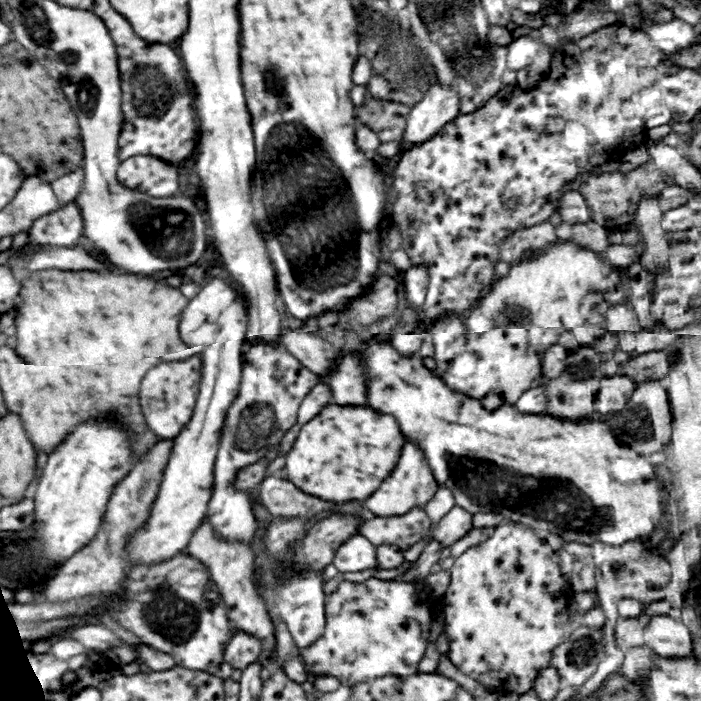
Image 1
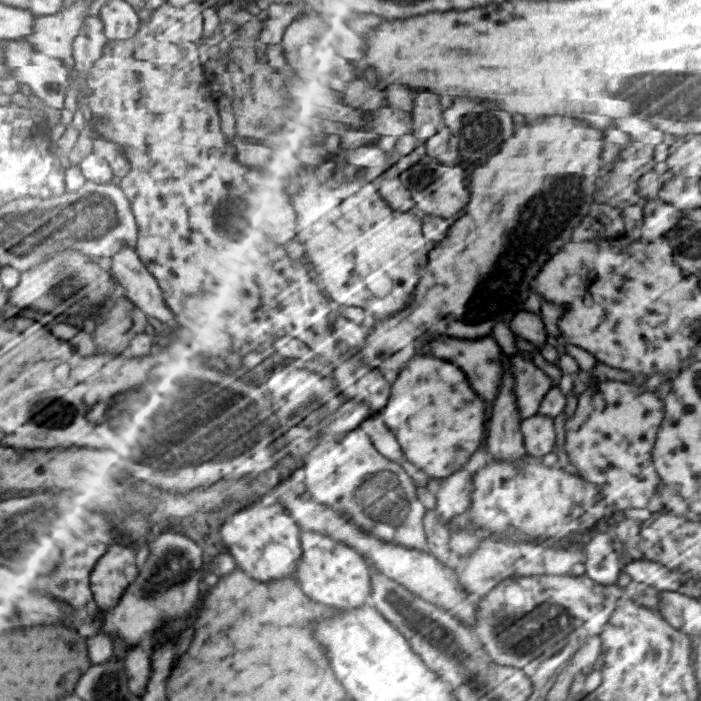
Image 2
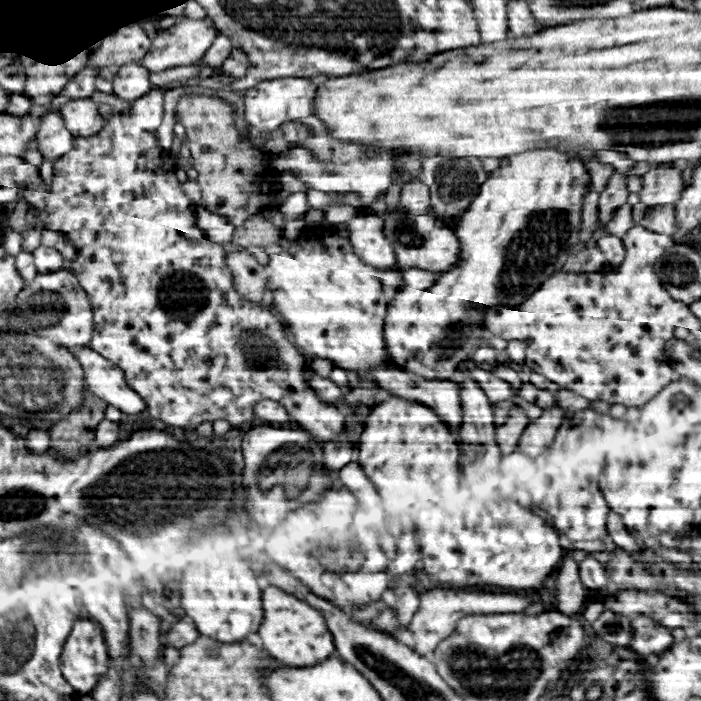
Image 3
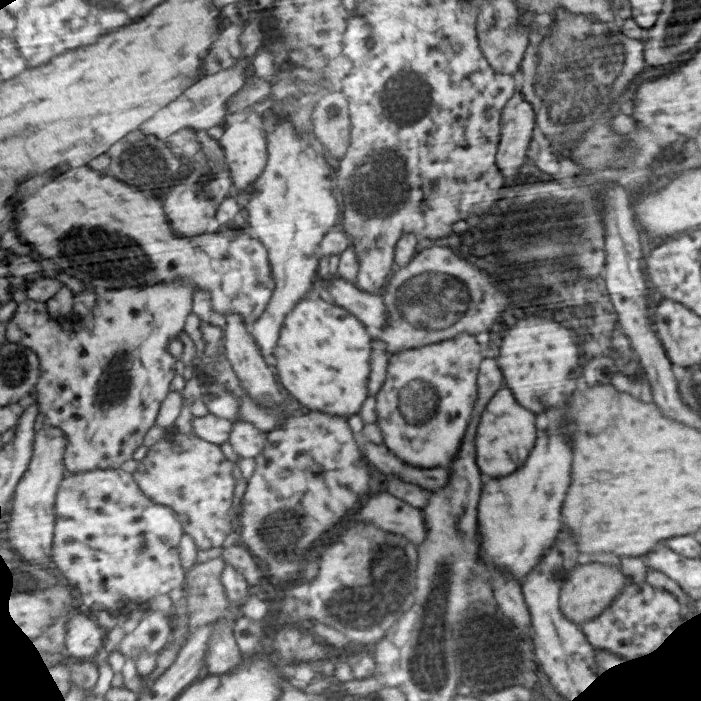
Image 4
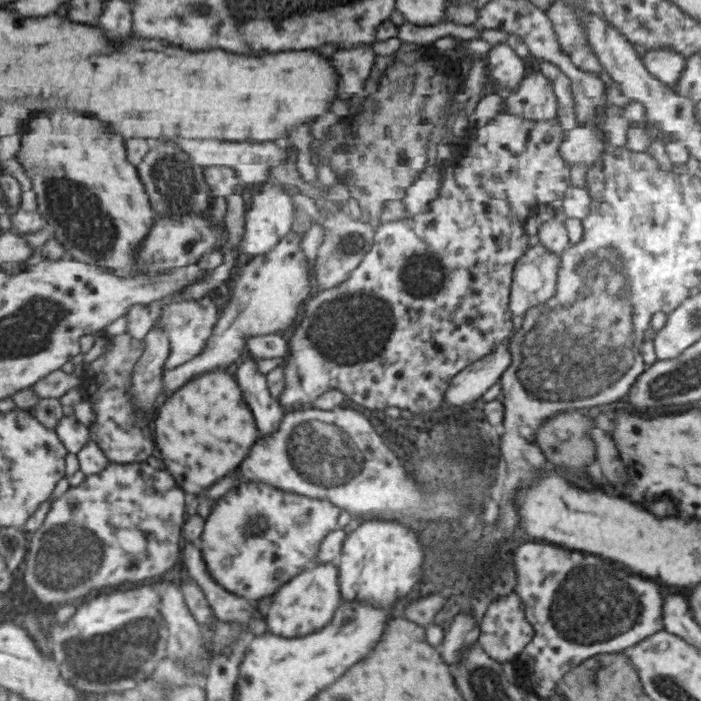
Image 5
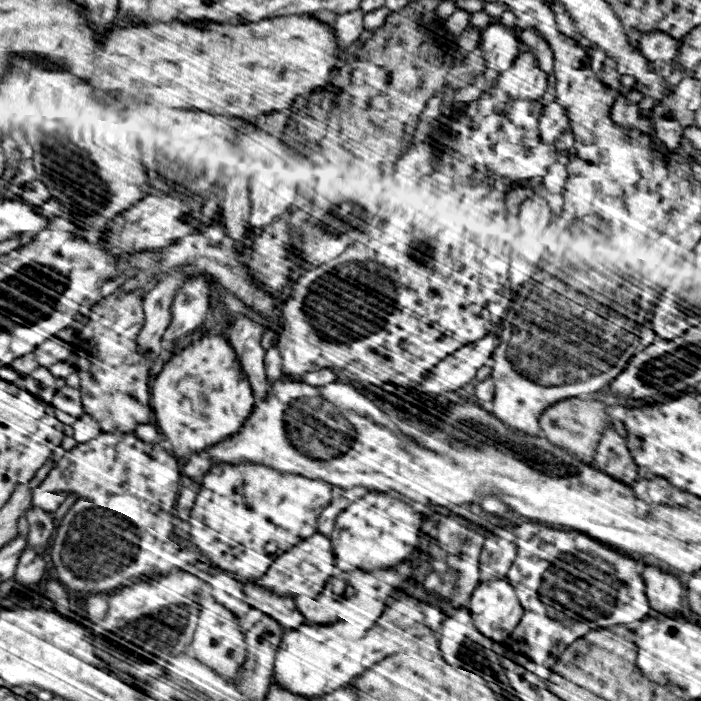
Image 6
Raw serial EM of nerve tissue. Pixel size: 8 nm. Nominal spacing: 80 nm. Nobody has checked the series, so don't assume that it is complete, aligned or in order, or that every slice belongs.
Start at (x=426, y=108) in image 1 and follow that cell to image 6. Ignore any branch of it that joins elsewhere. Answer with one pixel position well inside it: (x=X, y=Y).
(x=460, y=368)

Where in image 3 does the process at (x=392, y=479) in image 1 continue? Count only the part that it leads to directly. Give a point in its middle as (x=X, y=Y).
(x=335, y=310)

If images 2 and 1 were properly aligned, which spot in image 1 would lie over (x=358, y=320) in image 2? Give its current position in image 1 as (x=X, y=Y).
(x=422, y=354)

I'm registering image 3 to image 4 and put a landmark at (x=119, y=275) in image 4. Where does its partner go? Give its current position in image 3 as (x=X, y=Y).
(x=543, y=263)

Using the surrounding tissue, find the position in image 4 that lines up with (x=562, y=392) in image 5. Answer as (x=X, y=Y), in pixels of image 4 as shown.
(x=588, y=111)

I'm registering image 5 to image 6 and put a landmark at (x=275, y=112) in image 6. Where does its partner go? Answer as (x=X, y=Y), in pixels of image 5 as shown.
(x=289, y=141)

